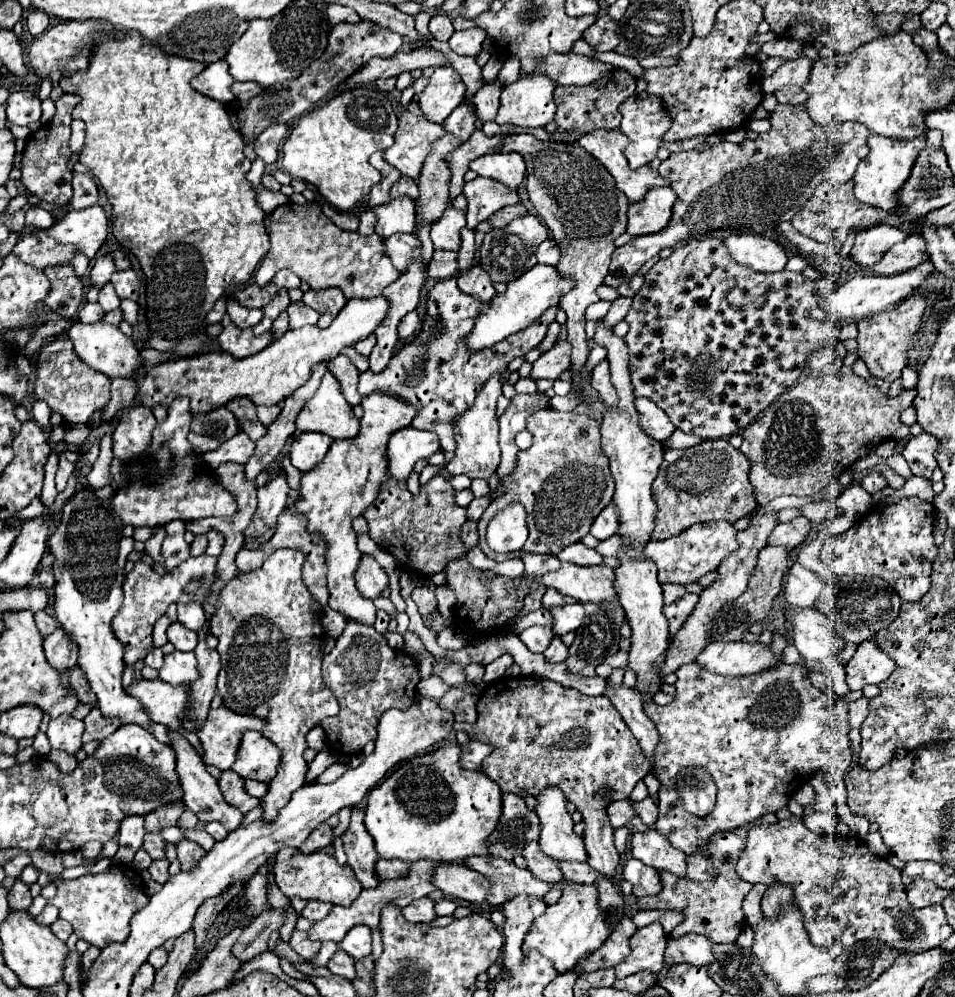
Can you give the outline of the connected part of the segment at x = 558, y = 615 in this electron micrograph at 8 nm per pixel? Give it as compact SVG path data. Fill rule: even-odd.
M572 603L564 607L556 607L550 611L554 617L554 633L562 637L568 631L576 631L582 625L584 619L584 605L582 603Z

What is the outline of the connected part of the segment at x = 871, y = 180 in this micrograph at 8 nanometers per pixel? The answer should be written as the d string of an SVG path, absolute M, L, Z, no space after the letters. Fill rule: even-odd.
M926 131L920 133L916 139L892 139L890 137L880 137L880 135L870 135L868 137L868 147L870 153L868 157L858 165L854 173L854 195L858 201L880 207L880 209L892 209L896 207L896 191L900 185L908 179L910 169L918 157L918 153L926 147Z

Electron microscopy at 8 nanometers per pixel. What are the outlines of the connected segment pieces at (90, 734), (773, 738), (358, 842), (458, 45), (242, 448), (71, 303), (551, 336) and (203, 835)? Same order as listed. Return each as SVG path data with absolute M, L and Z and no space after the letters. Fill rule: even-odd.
M92 709L84 717L84 725L86 725L86 729L82 735L82 743L88 743L88 741L102 741L108 735L112 735L120 727L120 721L106 719L106 717L102 717L100 709Z
M686 663L676 671L676 677L678 679L674 683L676 685L674 701L664 707L648 703L644 711L654 721L660 735L660 743L656 747L656 761L654 761L656 777L662 783L658 791L660 817L656 821L656 829L662 835L666 835L668 841L686 855L696 853L696 849L706 845L716 831L730 831L754 823L766 813L774 813L782 809L788 803L788 799L794 795L794 791L800 789L804 783L808 783L814 771L828 765L828 761L834 755L842 753L844 749L850 749L846 703L842 701L842 705L834 705L836 695L816 689L810 677L806 675L806 671L802 671L800 667L782 663L774 669L766 669L756 675L720 677L716 673L708 673L700 669L700 665L696 663ZM692 765L708 769L708 773L712 775L718 787L716 807L706 817L688 815L684 807L676 807L676 801L680 805L680 799L676 797L674 777L676 773L680 773L680 769Z
M352 809L350 827L346 829L346 835L342 835L344 851L348 855L348 865L354 869L362 887L376 887L380 885L380 877L376 873L378 853L362 819L364 819L364 811Z
M472 27L472 29L464 29L464 31L454 31L448 45L458 55L476 57L482 51L484 39L486 39L486 31L480 27Z
M238 433L236 437L222 443L216 451L208 451L202 457L212 469L216 469L220 463L226 463L226 461L244 465L252 457L252 453L254 453L254 441L248 439L246 433Z
M54 265L44 269L46 277L52 283L52 289L44 303L62 317L74 317L84 301L84 283L76 277L74 267L68 265Z
M554 321L549 325L545 338L538 346L542 354L546 353L554 346L554 344L558 339L559 332L560 332L560 325L556 321Z
M194 827L194 829L182 829L182 833L184 833L186 839L196 841L196 843L198 843L202 849L206 849L206 851L214 845L214 839L212 839L204 829L198 829L198 827Z

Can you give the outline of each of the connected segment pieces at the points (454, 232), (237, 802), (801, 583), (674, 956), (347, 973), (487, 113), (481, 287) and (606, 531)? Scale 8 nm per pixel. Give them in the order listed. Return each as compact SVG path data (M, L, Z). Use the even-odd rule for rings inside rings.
M458 195L448 203L444 217L432 225L430 237L434 241L434 249L458 251L460 249L460 231L466 225L466 201L464 195Z
M232 769L222 771L218 783L220 783L220 791L222 791L224 799L226 799L230 805L238 807L242 813L248 813L250 809L254 809L256 805L260 805L260 801L258 801L256 797L250 797L250 795L246 793L246 789L244 789L244 779L242 779L238 773L234 773Z
M794 563L786 577L784 599L794 607L812 607L822 589L826 587L828 583L820 575L802 567L800 563Z
M684 935L680 939L668 941L664 973L666 973L668 965L678 965L678 963L710 965L712 961L716 961L716 957L714 957L714 941L710 937Z
M338 951L330 963L328 963L328 969L334 973L334 975L340 975L340 977L346 977L348 981L356 979L356 969L354 969L354 959L344 953L344 951Z
M496 81L484 83L476 91L472 101L474 101L476 115L478 115L480 121L490 121L490 119L496 117L496 111L498 111L498 105L500 105L500 93L502 93L502 87L496 85Z
M480 265L472 267L470 271L460 273L458 275L458 287L462 293L468 293L468 295L476 297L478 301L486 301L486 303L496 295L488 273Z
M614 501L610 505L606 505L602 509L602 513L596 517L596 521L592 523L592 529L590 533L596 537L596 539L608 539L610 535L614 535L620 527L620 521L618 521L618 513L616 513L616 505Z

